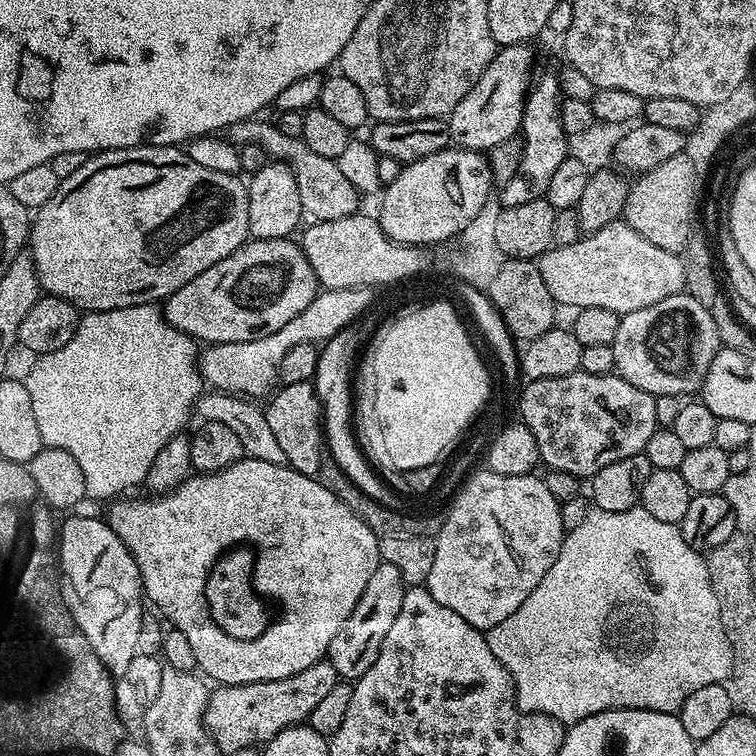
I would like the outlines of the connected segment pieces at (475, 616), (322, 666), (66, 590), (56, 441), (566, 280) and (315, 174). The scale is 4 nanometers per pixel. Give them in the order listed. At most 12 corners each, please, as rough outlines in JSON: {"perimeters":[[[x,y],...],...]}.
{"perimeters":[[[476,470],[435,536],[434,602],[487,630],[554,566],[561,501]],[[325,658],[290,678],[216,686],[221,753],[303,725],[339,683]],[[107,519],[58,528],[60,597],[113,674],[146,615],[132,551]],[[156,304],[90,312],[26,375],[85,497],[143,485],[202,391]],[[616,220],[538,257],[572,310],[685,291],[683,259]],[[260,119],[230,140],[287,164],[300,204],[318,222],[359,211],[360,194],[335,160]]]}

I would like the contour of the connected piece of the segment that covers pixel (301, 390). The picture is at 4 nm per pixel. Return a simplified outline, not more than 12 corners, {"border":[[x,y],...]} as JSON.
{"border":[[312,382],[264,408],[288,467],[319,477],[326,445]]}

